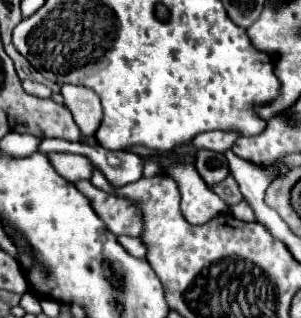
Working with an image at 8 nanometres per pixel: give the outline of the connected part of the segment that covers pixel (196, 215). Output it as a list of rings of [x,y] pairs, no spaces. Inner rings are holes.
[[[176,162],[164,170],[172,176],[182,194],[182,214],[190,224],[204,224],[212,216],[226,212],[228,206],[200,180],[194,162]]]

